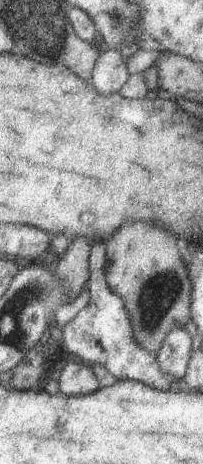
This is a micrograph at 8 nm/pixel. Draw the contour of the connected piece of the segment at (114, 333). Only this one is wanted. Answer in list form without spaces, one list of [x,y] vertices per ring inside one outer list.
[[[95,241],[88,255],[88,278],[85,283],[89,300],[62,330],[60,350],[69,358],[88,365],[101,365],[108,371],[108,380],[135,380],[160,392],[177,392],[182,389],[182,379],[176,380],[170,373],[163,373],[156,354],[143,349],[134,338],[132,323],[123,300],[108,286],[104,274],[105,245]]]

